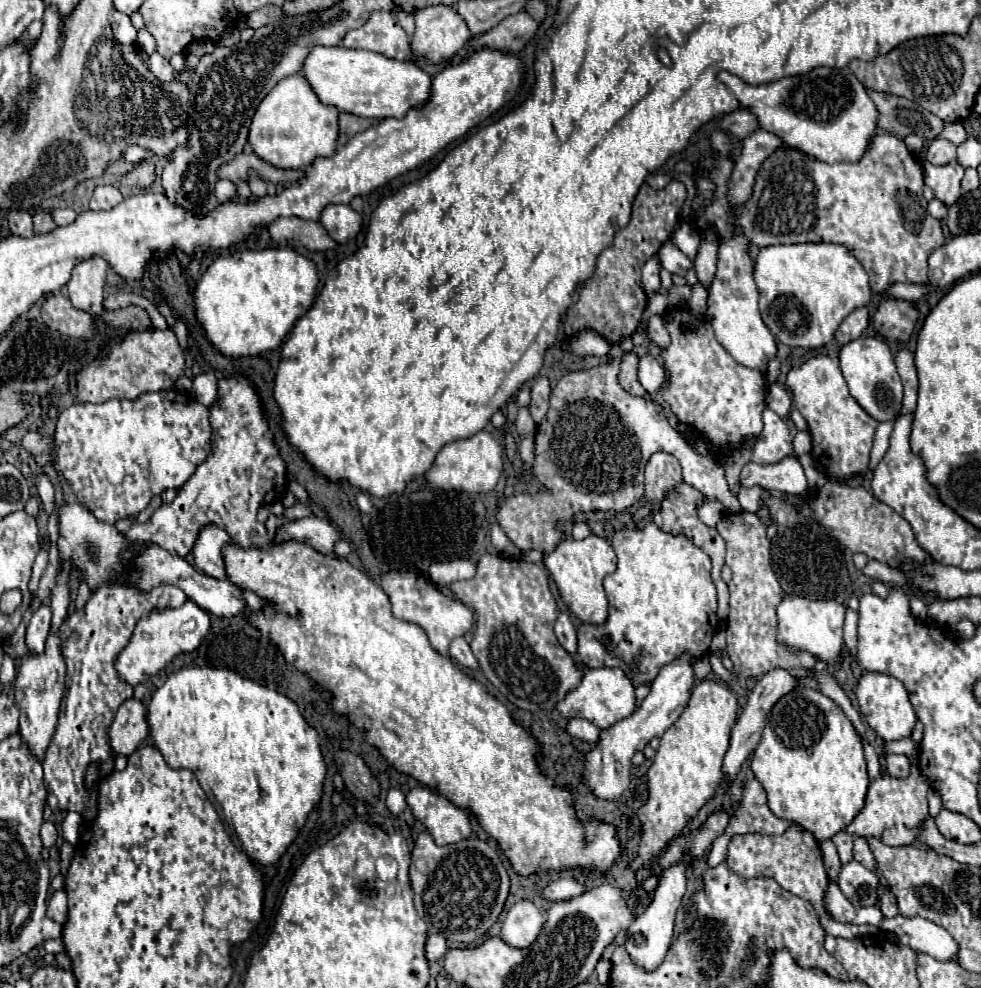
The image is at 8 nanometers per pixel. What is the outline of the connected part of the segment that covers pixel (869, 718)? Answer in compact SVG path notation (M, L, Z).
M864 673L858 683L856 697L858 697L862 717L876 731L878 737L882 737L884 741L896 741L896 739L910 737L916 725L916 715L908 701L908 693L898 679L884 675L884 673Z

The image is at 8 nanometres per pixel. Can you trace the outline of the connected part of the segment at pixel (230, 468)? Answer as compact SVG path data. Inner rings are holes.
M244 377L244 387L240 385L240 391L230 391L230 385L226 385L226 393L218 395L216 403L210 407L210 425L212 453L188 483L178 489L176 499L170 505L156 509L146 523L134 523L130 527L126 537L132 543L158 543L160 547L186 557L192 551L200 529L210 523L224 529L242 549L262 549L272 543L266 527L256 521L256 511L262 501L282 501L288 489L286 463L276 447L258 389L248 377Z

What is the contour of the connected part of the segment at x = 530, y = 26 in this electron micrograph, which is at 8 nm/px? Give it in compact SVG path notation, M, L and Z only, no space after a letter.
M518 11L502 19L488 33L472 39L468 49L480 51L484 47L484 49L498 49L502 53L518 53L530 41L536 29L538 29L538 23L526 11Z

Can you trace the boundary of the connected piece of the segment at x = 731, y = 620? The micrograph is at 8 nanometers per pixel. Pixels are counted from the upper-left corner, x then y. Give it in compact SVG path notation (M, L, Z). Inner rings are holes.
M726 513L720 523L716 525L720 535L726 541L726 565L732 569L732 581L730 581L730 617L728 617L728 629L726 629L726 651L734 663L734 673L740 679L750 679L750 677L762 677L768 673L772 667L814 667L816 659L808 651L796 651L786 645L782 645L776 639L778 631L778 617L776 617L776 607L784 599L784 591L772 571L772 559L770 559L770 541L766 539L766 527L760 523L760 519L752 513Z

